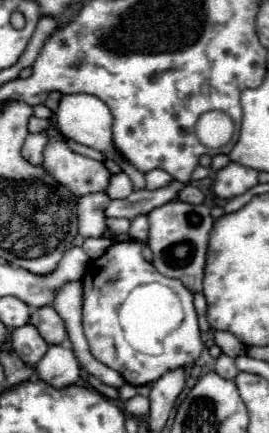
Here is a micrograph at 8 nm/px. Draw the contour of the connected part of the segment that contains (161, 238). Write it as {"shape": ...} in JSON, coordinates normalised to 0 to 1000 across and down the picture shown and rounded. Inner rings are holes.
{"shape":[[[628,464],[554,497],[554,552],[546,566],[569,580],[569,612],[591,630],[665,644],[710,677],[747,672],[755,617],[770,589],[770,552],[792,524],[770,473],[710,473],[680,464]]]}

